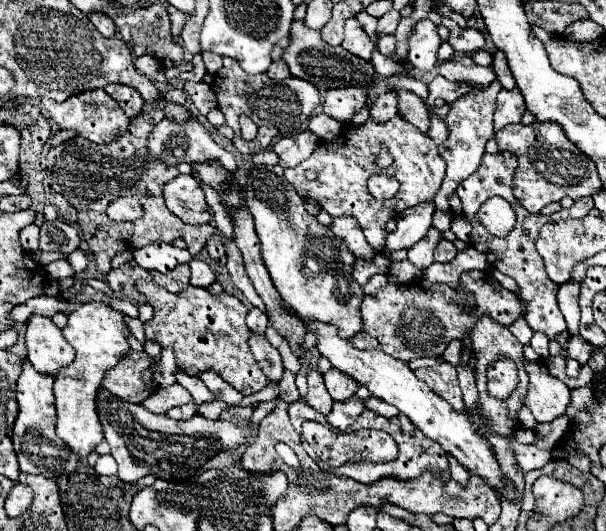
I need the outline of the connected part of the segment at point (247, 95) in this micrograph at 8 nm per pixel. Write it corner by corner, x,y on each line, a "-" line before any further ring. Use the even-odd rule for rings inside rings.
223,58
223,68
213,78
213,90
227,126
231,126
235,132
233,144
241,154
255,154
271,146
273,140
303,130
311,112
319,104
319,90
307,80
297,80
291,76
285,78
283,82
275,82
267,74
249,76
247,72
241,72
237,60
229,60
229,58
-
239,116
249,116
257,124
257,136
253,140
241,138

